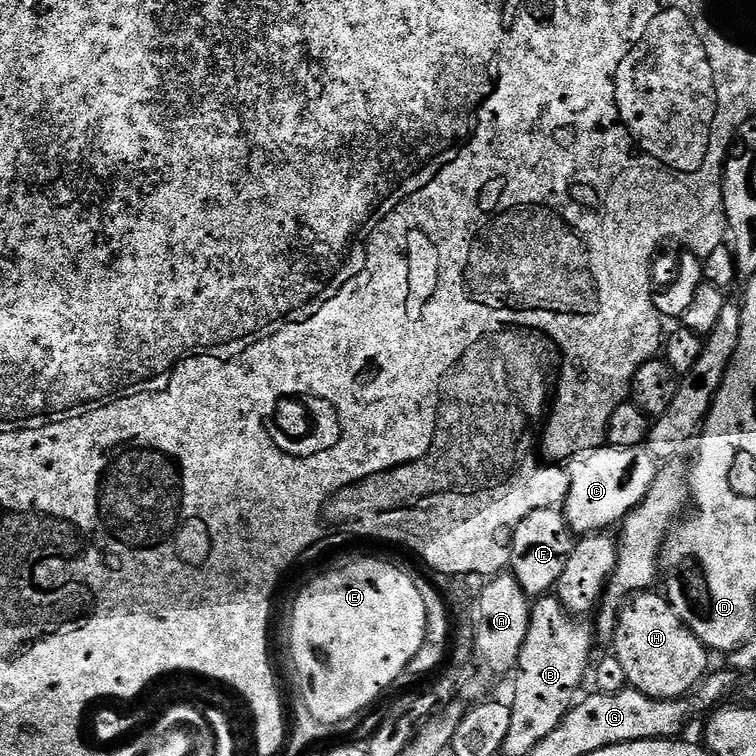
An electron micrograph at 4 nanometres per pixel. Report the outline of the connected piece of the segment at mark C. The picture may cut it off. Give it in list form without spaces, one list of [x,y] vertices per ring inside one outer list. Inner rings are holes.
[[[601,446],[587,453],[576,466],[576,473],[570,476],[570,490],[564,499],[562,511],[573,533],[580,538],[607,533],[612,527],[615,529],[630,515],[633,508],[637,508],[648,497],[658,471],[654,454],[644,446]]]

